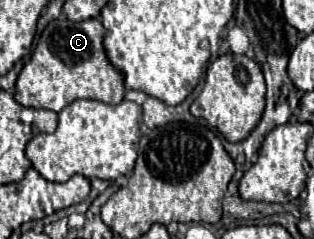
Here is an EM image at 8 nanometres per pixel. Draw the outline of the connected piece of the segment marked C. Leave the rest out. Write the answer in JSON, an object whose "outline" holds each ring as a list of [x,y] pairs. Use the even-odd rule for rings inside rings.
{"outline":[[[68,18],[52,20],[32,54],[28,66],[22,68],[16,80],[16,100],[28,108],[46,108],[60,112],[74,100],[90,98],[106,104],[120,104],[124,98],[124,78],[108,62],[102,38],[106,30],[100,20],[90,18],[84,22],[70,22]]]}

